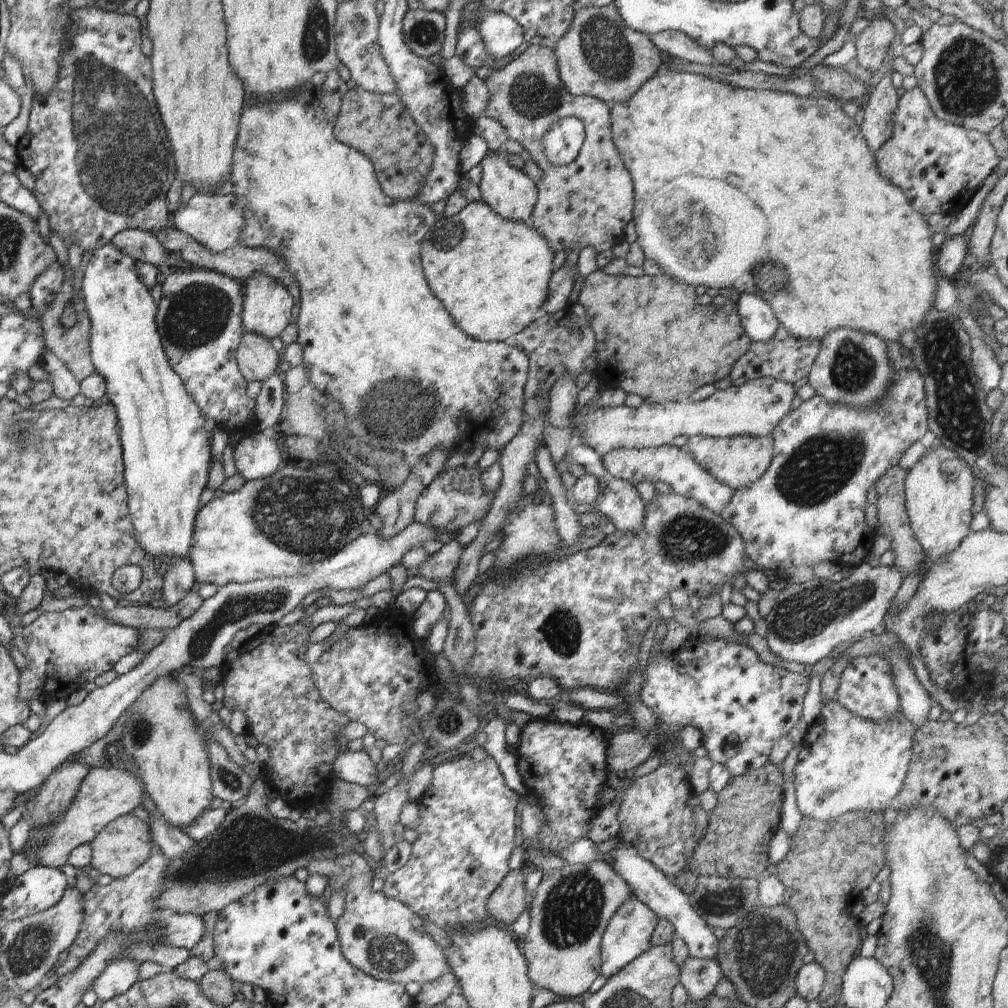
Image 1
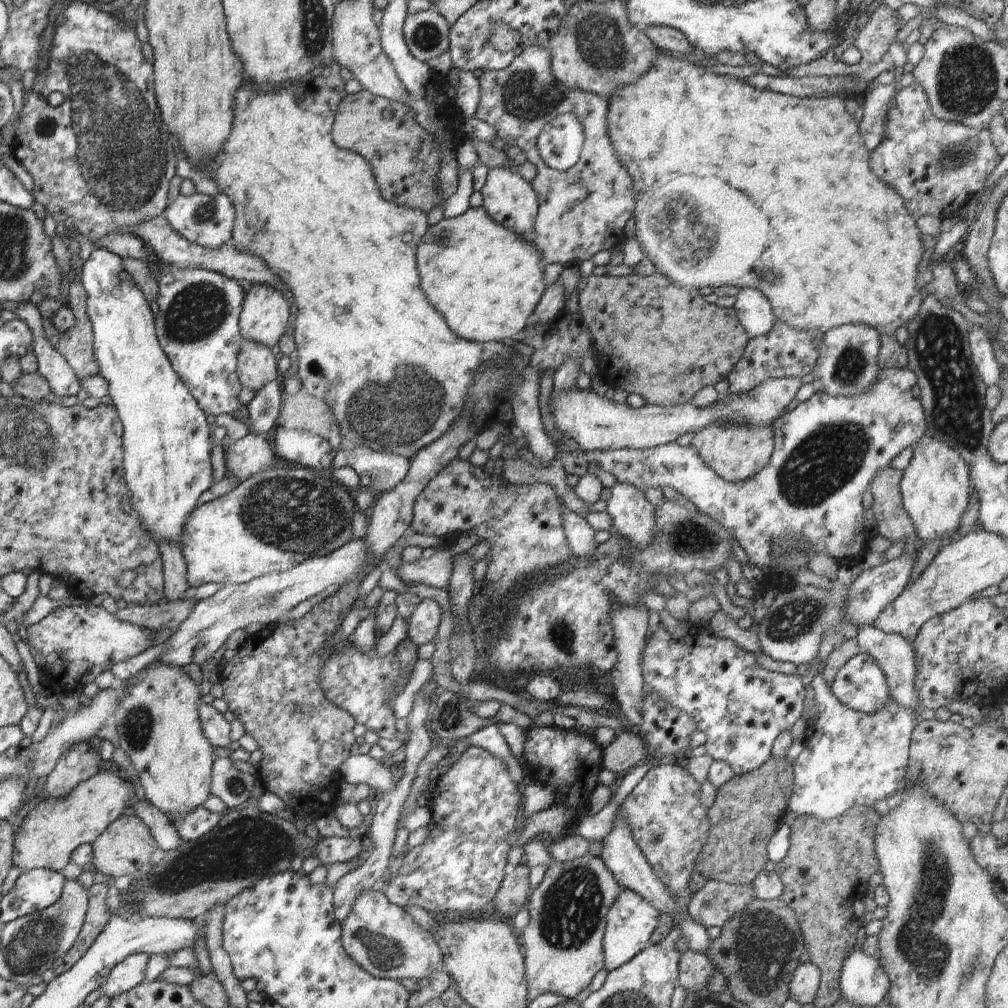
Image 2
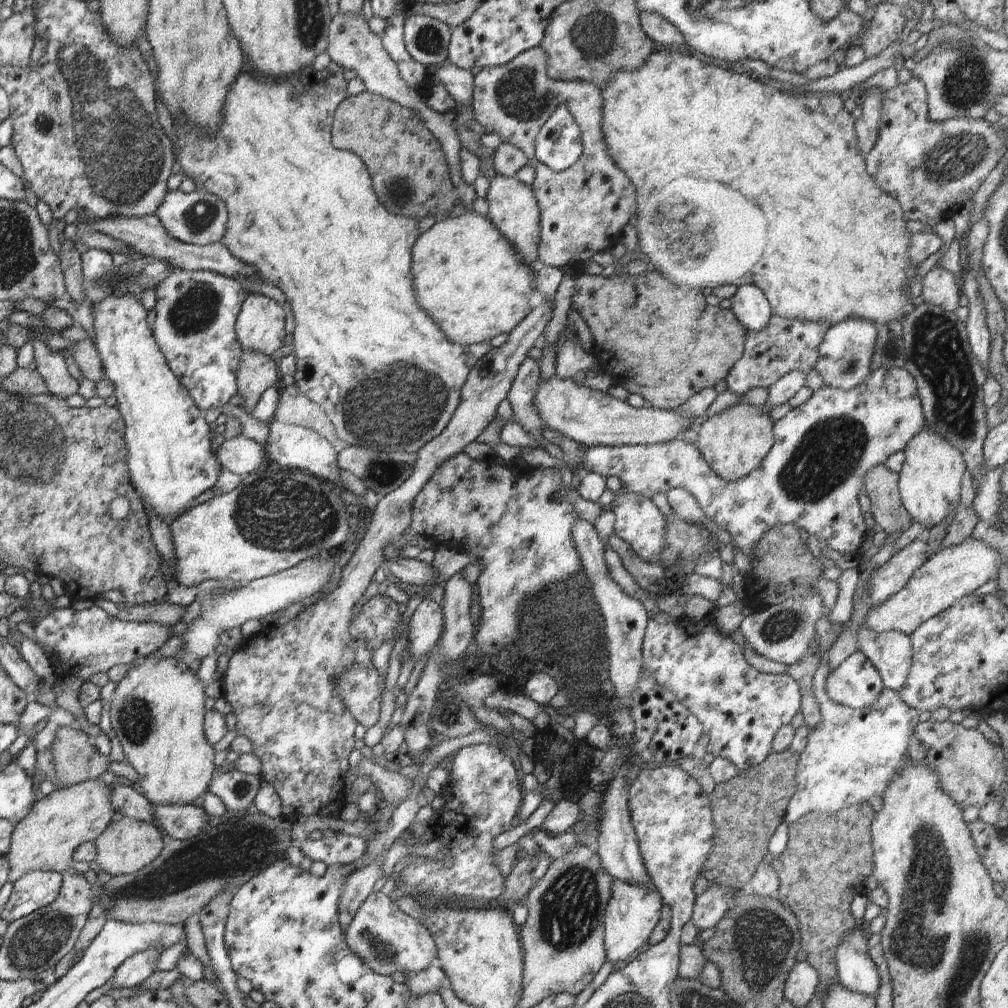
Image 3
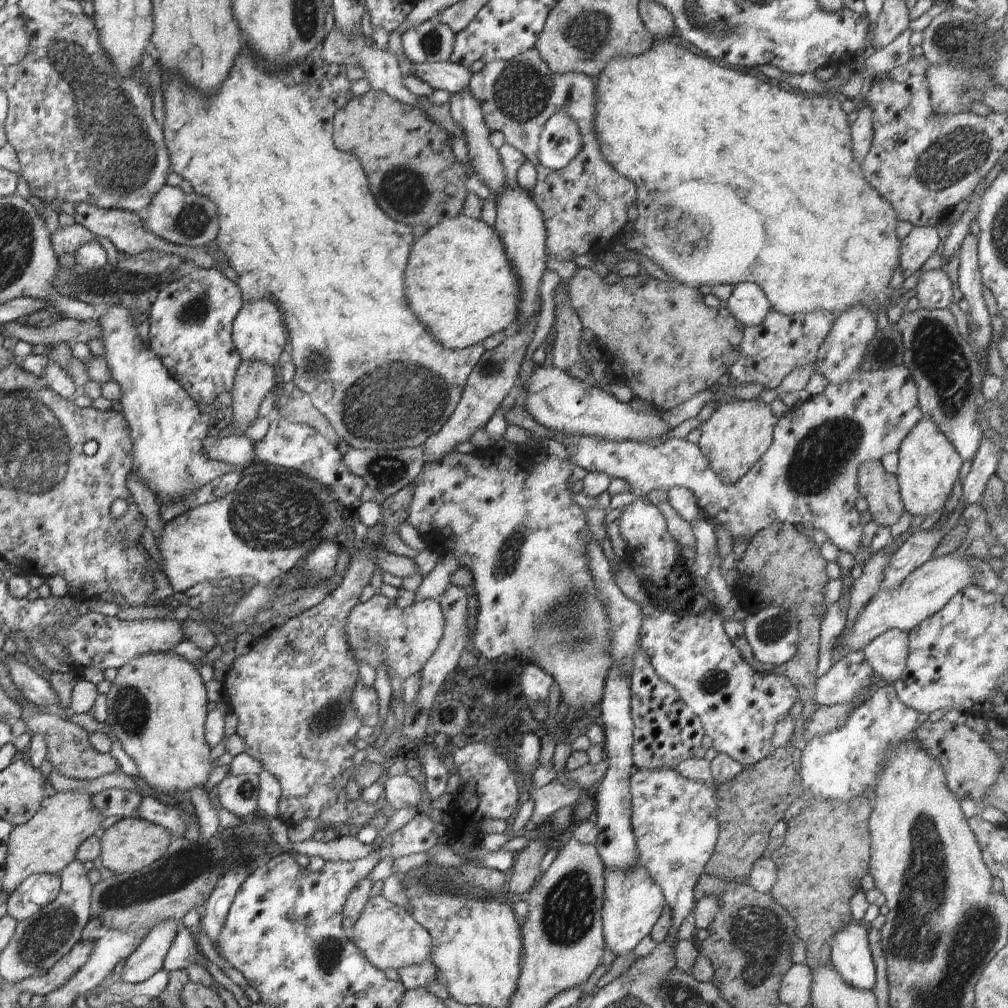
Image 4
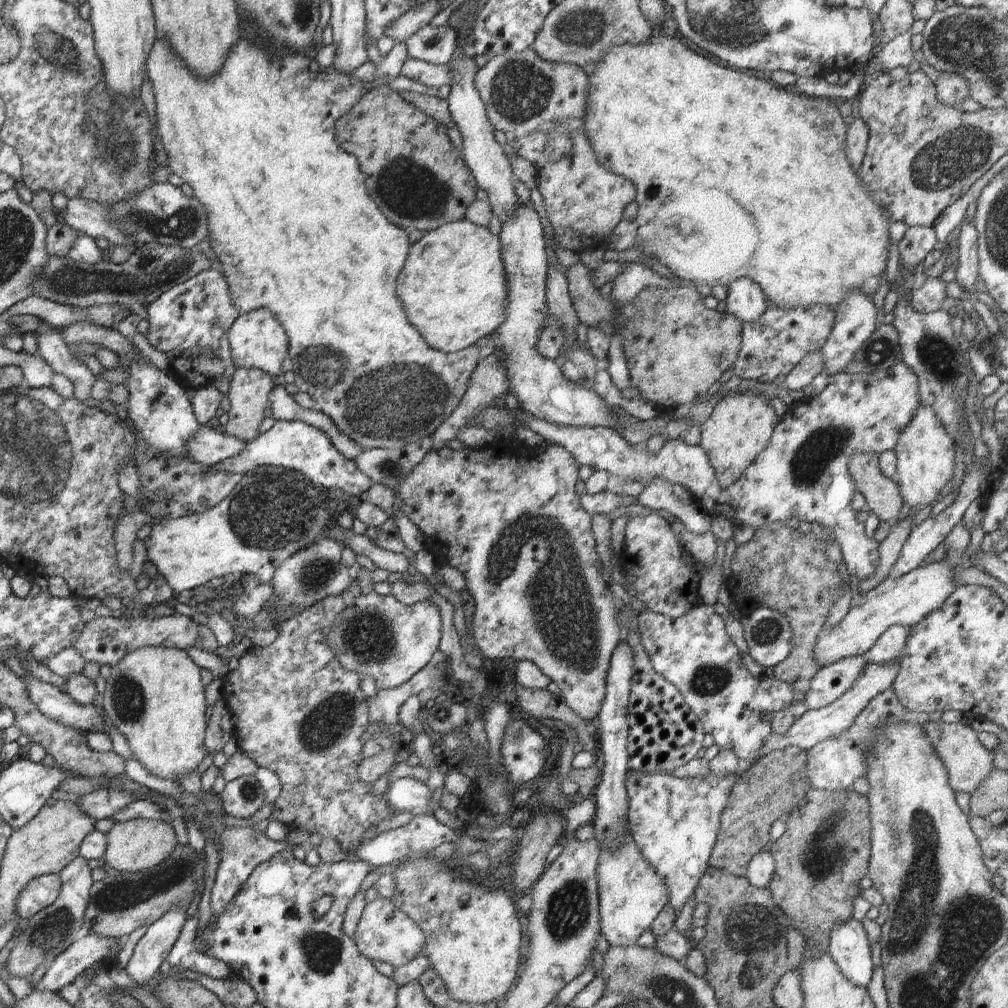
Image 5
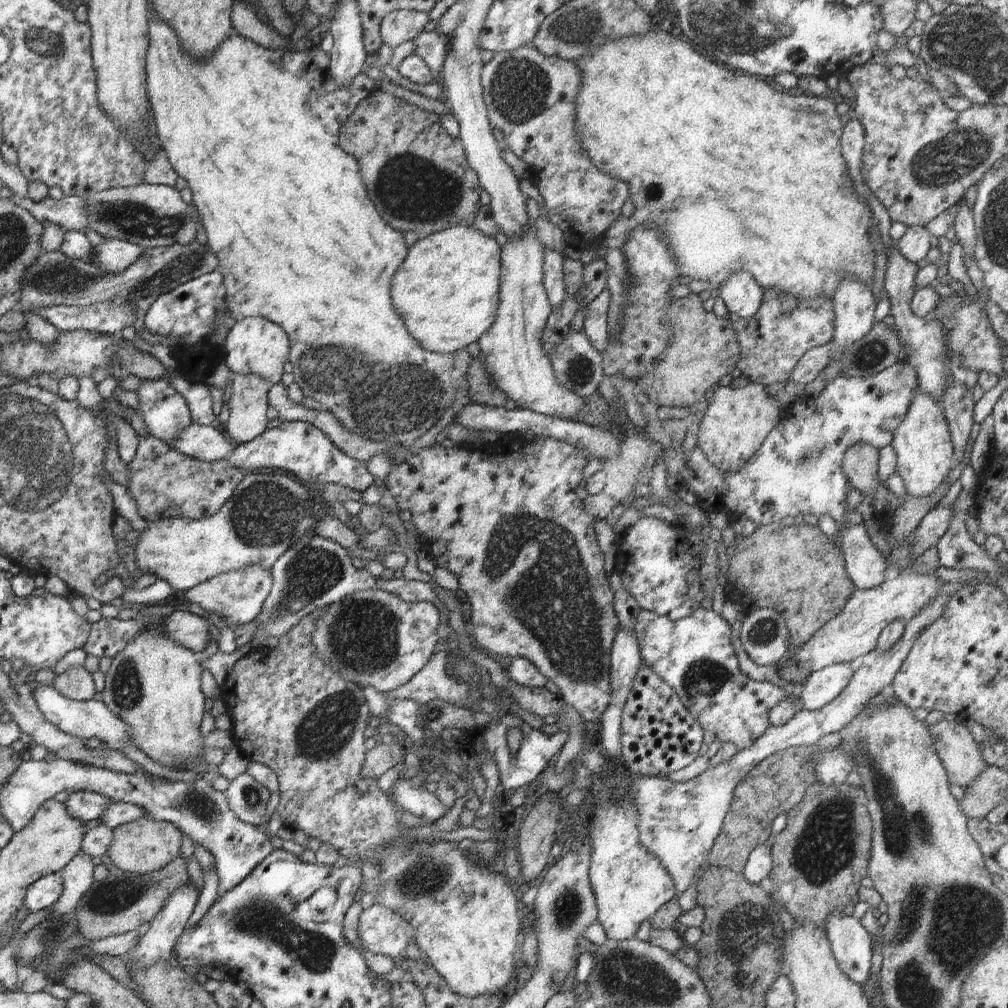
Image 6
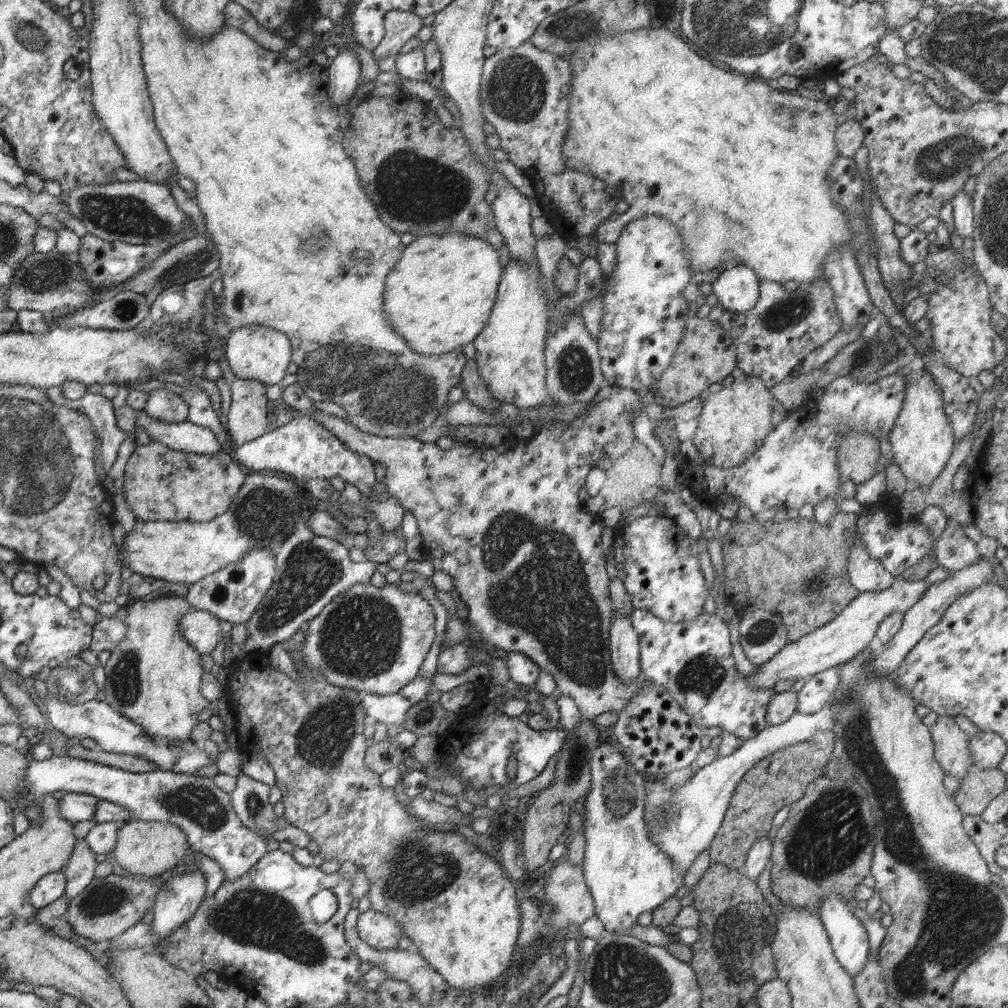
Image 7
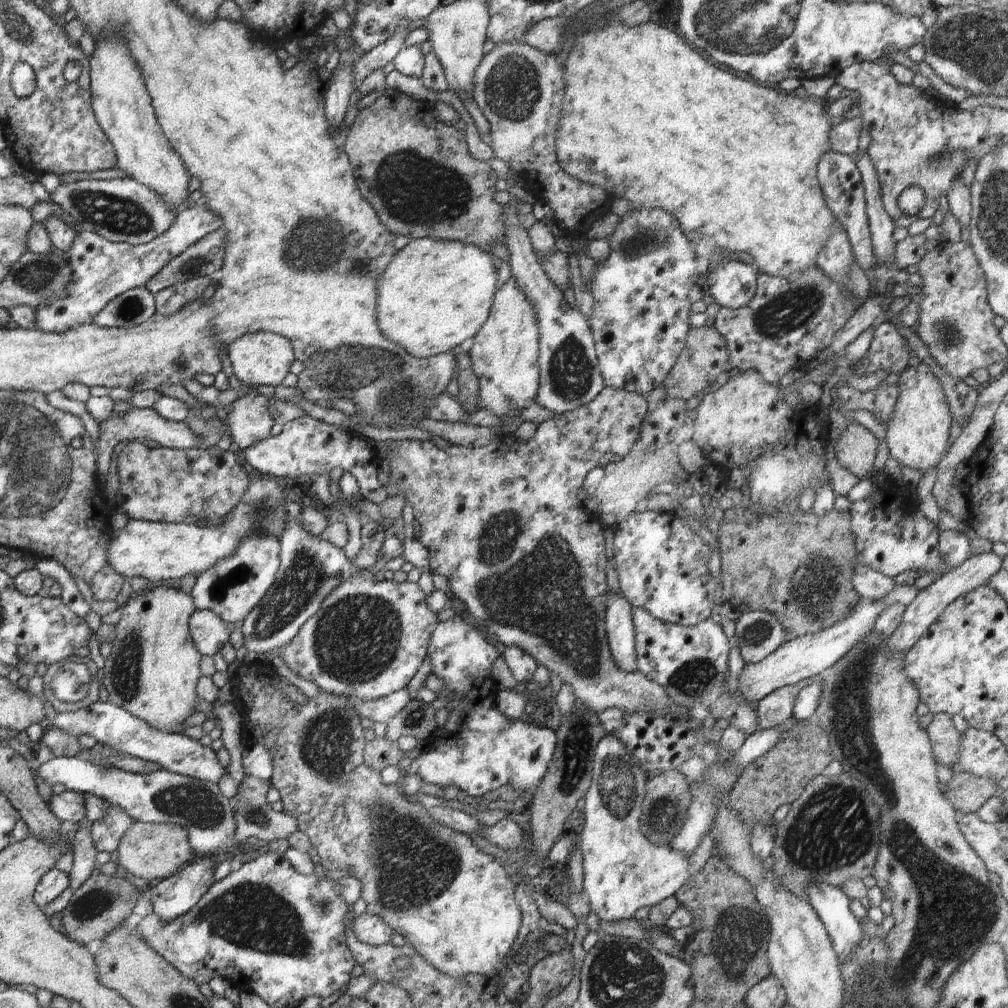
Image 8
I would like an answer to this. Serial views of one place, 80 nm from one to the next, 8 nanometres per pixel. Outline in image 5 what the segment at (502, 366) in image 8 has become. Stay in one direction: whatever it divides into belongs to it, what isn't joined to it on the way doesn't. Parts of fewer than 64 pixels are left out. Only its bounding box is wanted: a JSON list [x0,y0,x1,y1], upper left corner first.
[488,202,618,428]

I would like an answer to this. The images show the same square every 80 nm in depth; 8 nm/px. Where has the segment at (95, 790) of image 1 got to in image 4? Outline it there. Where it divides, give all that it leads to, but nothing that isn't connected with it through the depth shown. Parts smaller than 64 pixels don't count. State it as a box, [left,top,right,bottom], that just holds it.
[2,792,104,894]

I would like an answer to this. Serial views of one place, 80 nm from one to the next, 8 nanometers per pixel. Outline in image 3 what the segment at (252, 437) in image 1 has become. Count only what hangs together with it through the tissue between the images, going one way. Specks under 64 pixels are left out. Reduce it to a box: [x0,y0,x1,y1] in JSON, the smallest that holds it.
[214,435,268,478]

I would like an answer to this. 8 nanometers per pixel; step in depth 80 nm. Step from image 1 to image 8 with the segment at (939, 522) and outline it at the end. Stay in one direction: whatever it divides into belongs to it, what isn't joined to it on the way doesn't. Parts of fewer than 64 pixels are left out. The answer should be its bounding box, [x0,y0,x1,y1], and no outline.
[885,362,953,474]

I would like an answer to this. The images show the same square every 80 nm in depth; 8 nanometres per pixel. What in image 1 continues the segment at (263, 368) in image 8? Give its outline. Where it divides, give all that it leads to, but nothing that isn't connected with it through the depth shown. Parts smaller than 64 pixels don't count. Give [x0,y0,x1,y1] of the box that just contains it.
[243,272,295,341]

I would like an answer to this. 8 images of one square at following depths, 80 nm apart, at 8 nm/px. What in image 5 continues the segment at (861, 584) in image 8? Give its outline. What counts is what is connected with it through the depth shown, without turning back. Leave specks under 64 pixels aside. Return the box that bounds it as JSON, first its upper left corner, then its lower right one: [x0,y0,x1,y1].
[475,363,919,581]

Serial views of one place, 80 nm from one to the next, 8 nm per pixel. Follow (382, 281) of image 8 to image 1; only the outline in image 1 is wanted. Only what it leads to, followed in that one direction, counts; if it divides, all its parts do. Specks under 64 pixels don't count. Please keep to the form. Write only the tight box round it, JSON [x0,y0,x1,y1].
[422,202,555,342]

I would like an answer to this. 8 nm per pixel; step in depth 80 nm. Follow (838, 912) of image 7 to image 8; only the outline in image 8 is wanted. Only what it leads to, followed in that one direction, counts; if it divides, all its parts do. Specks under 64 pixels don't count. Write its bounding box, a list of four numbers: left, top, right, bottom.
[805,883,865,963]

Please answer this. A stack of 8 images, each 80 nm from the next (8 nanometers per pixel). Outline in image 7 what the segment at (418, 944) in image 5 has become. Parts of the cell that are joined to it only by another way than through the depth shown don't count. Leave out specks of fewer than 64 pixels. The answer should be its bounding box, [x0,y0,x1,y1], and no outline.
[356,909,406,951]

